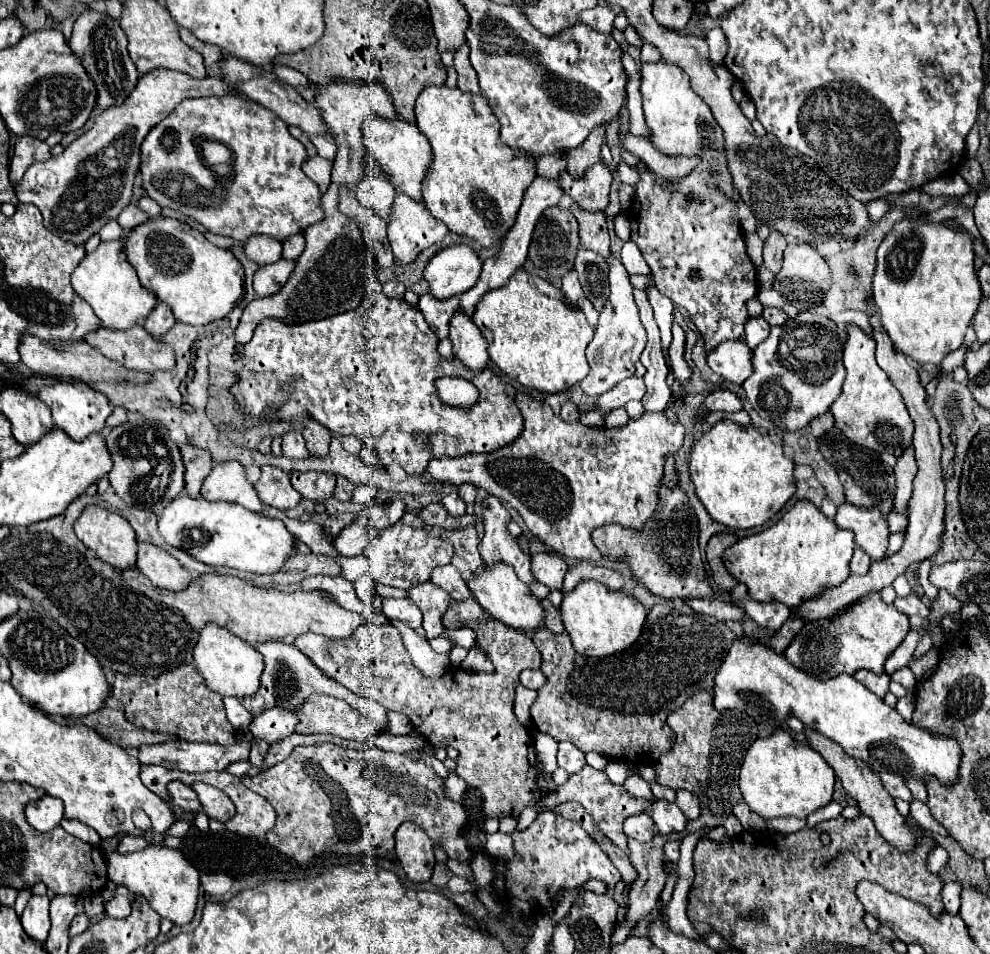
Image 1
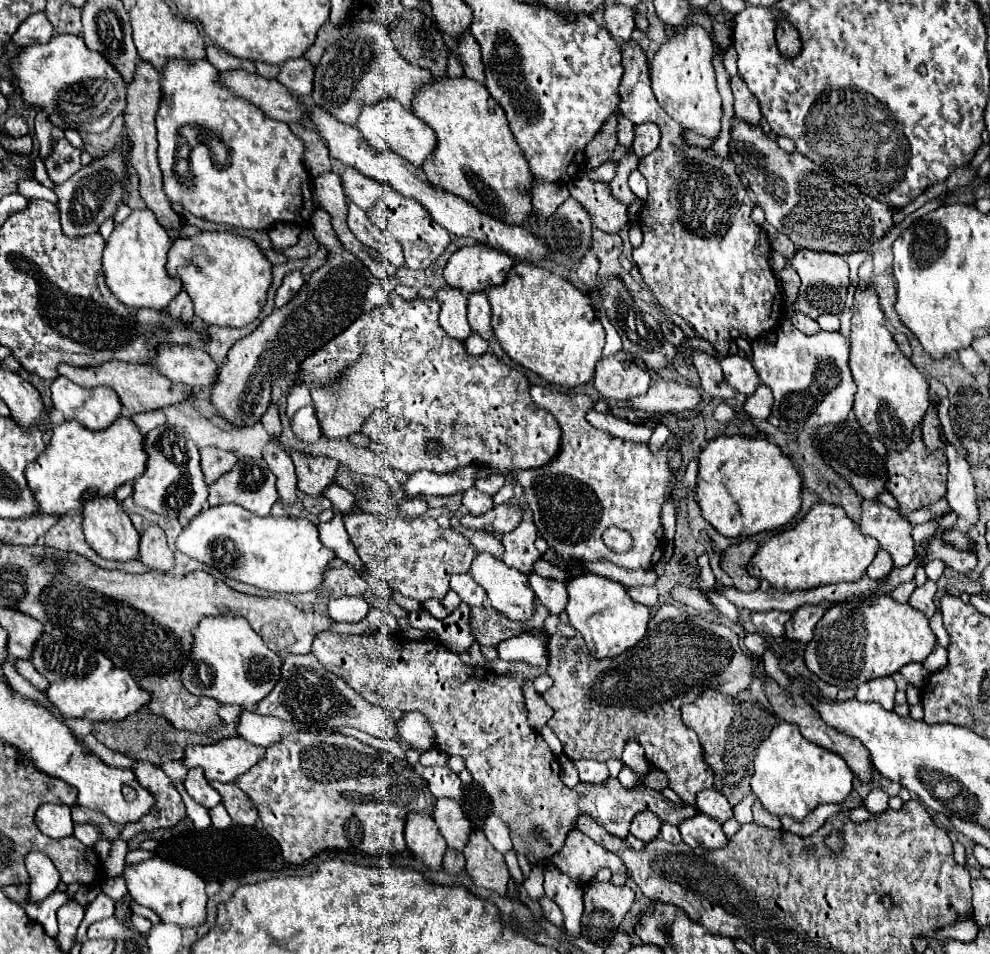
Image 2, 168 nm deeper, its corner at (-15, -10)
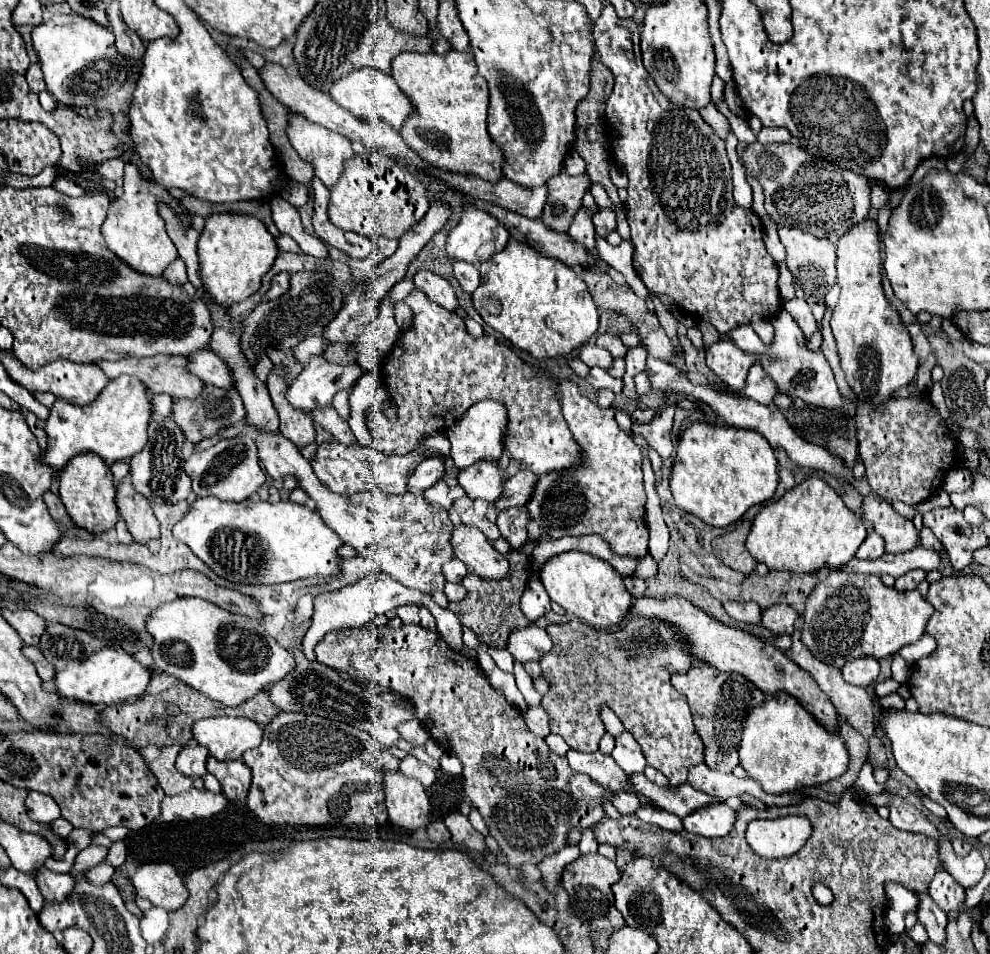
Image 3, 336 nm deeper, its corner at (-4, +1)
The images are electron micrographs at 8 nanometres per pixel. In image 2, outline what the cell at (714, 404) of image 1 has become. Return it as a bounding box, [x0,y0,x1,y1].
[743,386,773,420]

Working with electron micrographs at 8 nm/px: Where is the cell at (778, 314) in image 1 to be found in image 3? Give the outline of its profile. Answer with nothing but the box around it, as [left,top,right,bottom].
[784,299,818,337]

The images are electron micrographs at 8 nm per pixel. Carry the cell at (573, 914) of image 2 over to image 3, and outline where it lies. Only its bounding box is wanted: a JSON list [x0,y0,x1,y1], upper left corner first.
[538,845,580,893]

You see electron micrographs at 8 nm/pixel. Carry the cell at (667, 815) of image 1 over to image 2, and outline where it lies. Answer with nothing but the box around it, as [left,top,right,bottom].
[679,814,727,848]

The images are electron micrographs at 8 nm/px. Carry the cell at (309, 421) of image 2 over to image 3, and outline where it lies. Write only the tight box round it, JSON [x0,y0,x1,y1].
[288,355,366,413]

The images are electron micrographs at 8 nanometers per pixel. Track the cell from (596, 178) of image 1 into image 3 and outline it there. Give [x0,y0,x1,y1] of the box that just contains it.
[592,209,616,237]

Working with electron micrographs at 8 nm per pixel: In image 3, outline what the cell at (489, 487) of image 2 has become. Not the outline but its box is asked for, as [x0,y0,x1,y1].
[448,399,508,469]

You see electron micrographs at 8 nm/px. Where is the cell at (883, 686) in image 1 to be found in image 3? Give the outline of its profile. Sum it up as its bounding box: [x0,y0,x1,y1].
[842,657,880,687]

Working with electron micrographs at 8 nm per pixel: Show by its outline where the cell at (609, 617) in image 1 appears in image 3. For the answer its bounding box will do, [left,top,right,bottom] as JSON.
[540,551,632,629]

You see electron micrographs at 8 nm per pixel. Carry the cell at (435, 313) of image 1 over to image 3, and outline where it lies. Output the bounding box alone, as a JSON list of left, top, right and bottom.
[412,271,458,311]

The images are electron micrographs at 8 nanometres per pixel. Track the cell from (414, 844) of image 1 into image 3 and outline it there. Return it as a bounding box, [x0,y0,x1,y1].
[384,769,430,831]

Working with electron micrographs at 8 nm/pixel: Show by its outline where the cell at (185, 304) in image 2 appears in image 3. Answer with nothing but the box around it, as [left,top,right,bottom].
[164,257,188,285]

